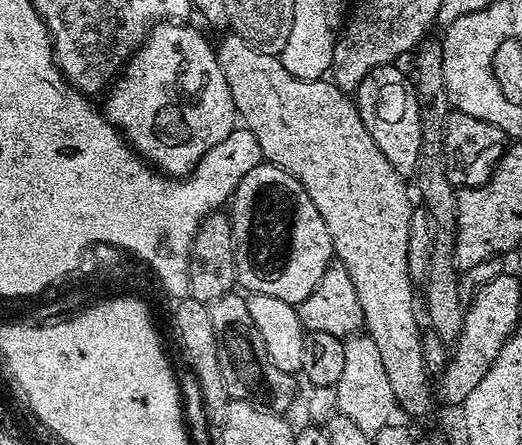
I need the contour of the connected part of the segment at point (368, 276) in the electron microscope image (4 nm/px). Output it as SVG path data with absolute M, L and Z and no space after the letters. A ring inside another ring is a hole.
M233 32L226 36L217 41L215 54L225 75L225 83L229 83L236 114L251 136L257 139L263 161L293 175L293 179L305 187L309 199L313 199L313 207L321 211L321 219L325 219L325 227L329 227L338 264L343 265L345 271L349 271L349 279L353 279L366 336L377 343L381 364L393 387L396 406L411 417L425 416L431 409L433 385L427 382L429 374L423 354L423 333L419 329L419 317L415 314L417 285L409 275L409 227L413 204L403 182L406 181L404 174L398 173L393 163L381 155L381 147L373 143L373 135L369 135L369 131L365 131L365 123L361 123L354 100L336 87L334 81L297 79L297 75L289 75L289 71L285 71L282 60L276 54L254 49Z

